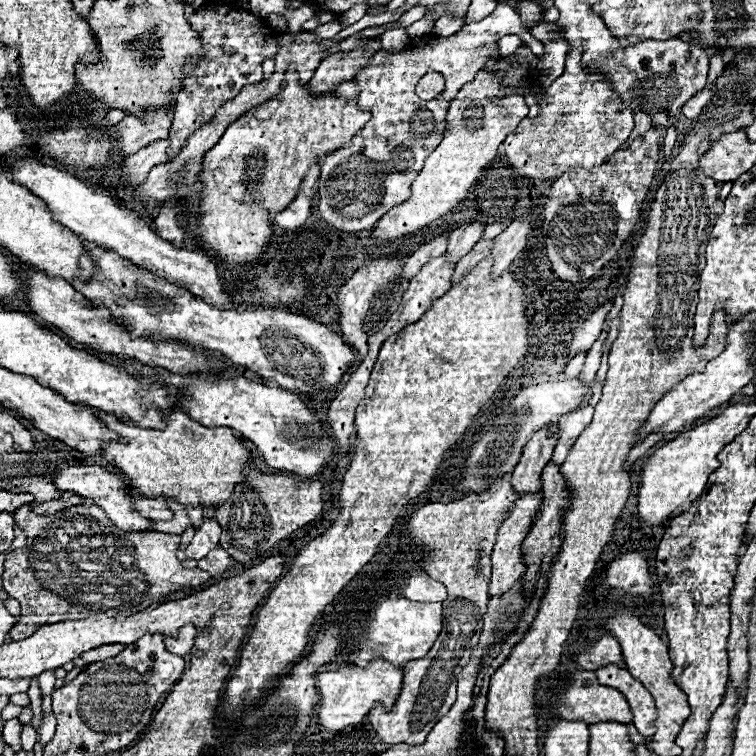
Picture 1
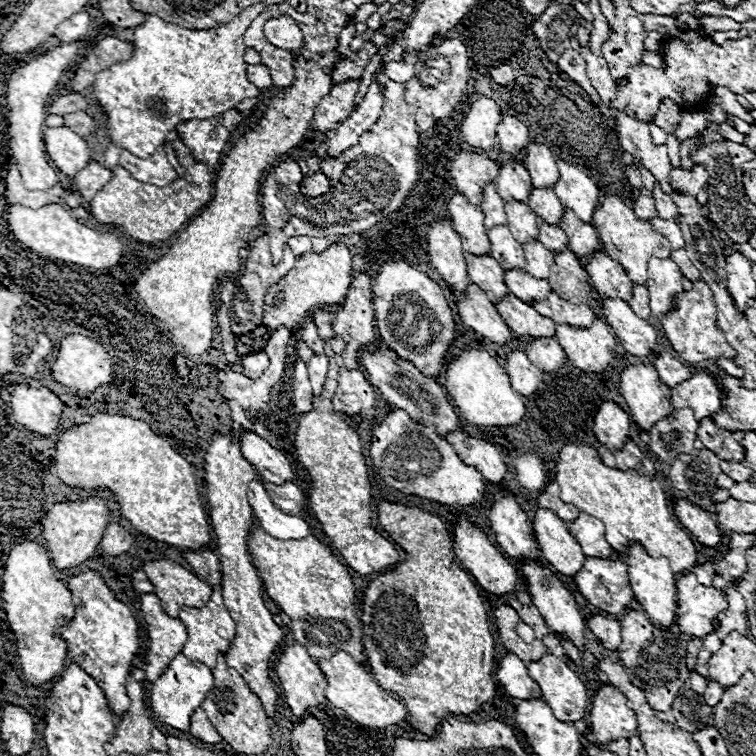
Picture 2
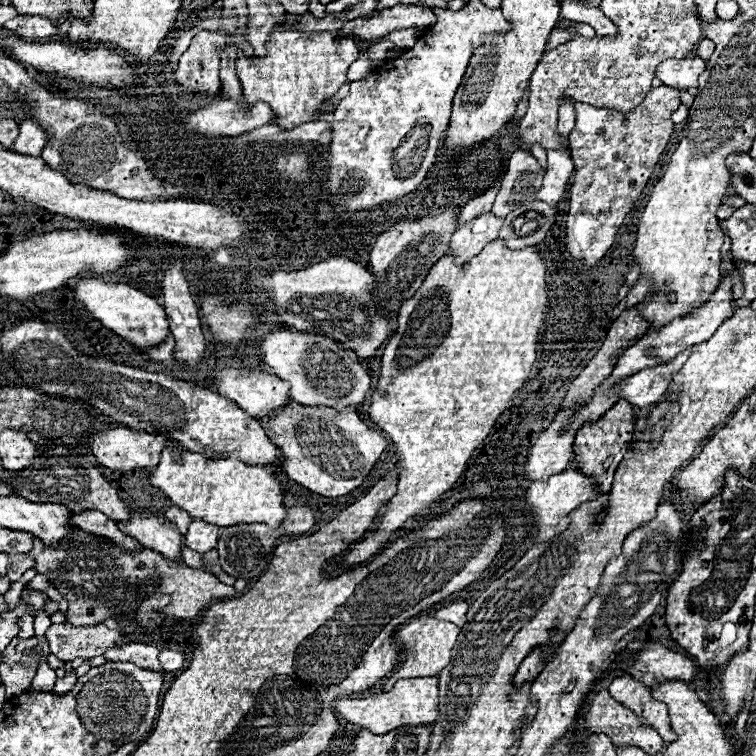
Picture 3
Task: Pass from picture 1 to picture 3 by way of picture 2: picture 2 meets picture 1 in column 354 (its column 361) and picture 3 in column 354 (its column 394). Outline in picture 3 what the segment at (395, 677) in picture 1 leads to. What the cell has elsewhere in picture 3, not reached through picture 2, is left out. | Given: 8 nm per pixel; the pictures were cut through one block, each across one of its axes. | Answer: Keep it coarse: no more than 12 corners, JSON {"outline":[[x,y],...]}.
{"outline":[[438,678],[342,698],[336,712],[376,736],[438,720]]}

